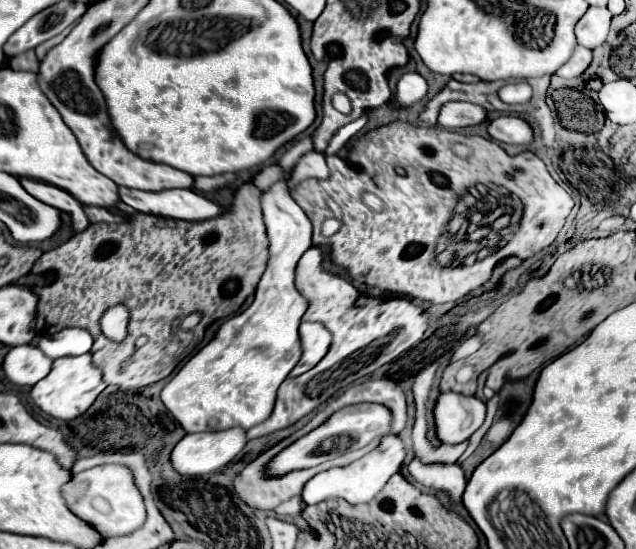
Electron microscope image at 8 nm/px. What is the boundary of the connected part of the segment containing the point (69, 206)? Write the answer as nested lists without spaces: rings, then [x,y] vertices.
[[[20,179],[20,185],[32,195],[36,197],[38,201],[46,203],[46,205],[52,205],[64,213],[70,213],[72,217],[72,225],[74,225],[74,231],[80,233],[84,231],[90,221],[86,219],[84,211],[82,211],[82,205],[78,201],[72,201],[72,197],[68,197],[68,193],[48,185],[48,183],[42,183],[42,181],[32,181],[32,179]]]

